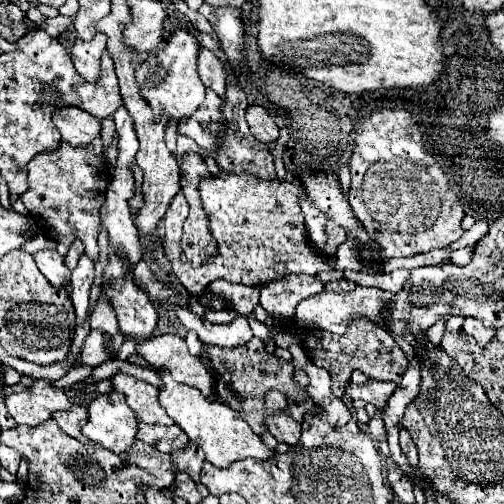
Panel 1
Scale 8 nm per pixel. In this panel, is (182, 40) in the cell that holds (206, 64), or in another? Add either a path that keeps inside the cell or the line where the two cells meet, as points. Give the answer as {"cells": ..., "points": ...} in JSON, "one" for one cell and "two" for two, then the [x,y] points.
{"cells":"two","points":[[202,47],[199,50],[197,56],[197,72],[199,78],[201,79],[201,82],[203,82],[206,89]]}

